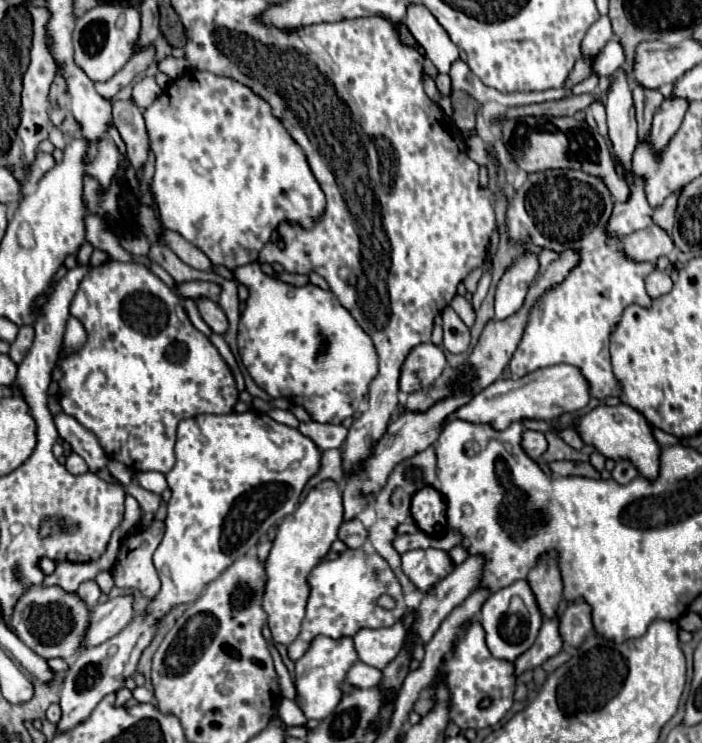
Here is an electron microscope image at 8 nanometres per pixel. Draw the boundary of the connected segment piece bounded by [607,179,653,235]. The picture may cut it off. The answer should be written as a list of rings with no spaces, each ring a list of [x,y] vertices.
[[[635,179],[635,185],[631,185],[633,201],[629,205],[615,203],[613,217],[607,225],[607,231],[611,235],[629,235],[637,229],[645,229],[653,223],[653,209],[645,201],[645,193],[641,189],[641,181]]]

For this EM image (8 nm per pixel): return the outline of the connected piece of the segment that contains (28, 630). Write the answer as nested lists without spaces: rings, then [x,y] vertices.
[[[31,585],[23,591],[23,595],[15,603],[11,627],[17,633],[17,637],[39,657],[67,659],[81,647],[83,635],[89,627],[89,605],[77,593],[65,591],[57,585],[53,587]]]

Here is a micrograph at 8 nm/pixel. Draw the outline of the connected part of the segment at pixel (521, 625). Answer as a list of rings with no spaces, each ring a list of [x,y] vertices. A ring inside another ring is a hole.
[[[521,579],[521,581],[515,581],[515,583],[507,585],[507,587],[499,589],[497,593],[493,593],[489,597],[489,601],[485,601],[485,605],[481,609],[481,615],[479,615],[479,621],[481,621],[483,629],[485,629],[489,651],[499,659],[515,661],[521,653],[525,653],[525,649],[529,649],[529,645],[533,645],[533,641],[535,641],[537,633],[539,633],[543,615],[539,611],[539,605],[535,601],[535,595],[533,595],[529,583],[525,579]],[[513,597],[519,597],[523,601],[523,607],[525,607],[523,611],[509,611]]]

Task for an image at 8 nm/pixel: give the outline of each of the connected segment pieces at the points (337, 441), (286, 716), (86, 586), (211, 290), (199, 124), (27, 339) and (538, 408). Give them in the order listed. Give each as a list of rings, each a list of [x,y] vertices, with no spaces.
[[[307,421],[299,423],[299,431],[305,433],[315,441],[315,445],[325,451],[325,449],[337,449],[343,445],[347,437],[347,429],[343,425],[331,425],[331,423],[317,423],[317,421]]]
[[[281,699],[279,705],[279,717],[287,723],[287,725],[305,725],[307,717],[303,715],[303,711],[289,699]]]
[[[83,581],[81,585],[79,585],[79,591],[77,591],[89,605],[95,605],[97,603],[97,599],[101,597],[101,589],[99,589],[99,585],[95,583],[95,581]]]
[[[191,281],[191,283],[177,285],[177,293],[183,295],[183,297],[191,297],[191,299],[197,299],[197,297],[213,297],[217,301],[217,297],[221,293],[221,285],[207,283],[207,281]]]
[[[187,69],[143,111],[143,117],[155,155],[155,177],[151,187],[141,183],[139,199],[151,205],[155,197],[161,223],[201,249],[211,263],[225,265],[229,271],[253,263],[279,223],[293,221],[311,227],[313,219],[323,213],[325,195],[301,147],[285,133],[281,121],[269,113],[269,105],[253,95],[251,89],[245,89],[245,85],[229,81],[229,77]]]
[[[23,325],[23,327],[19,329],[19,335],[17,335],[15,343],[11,343],[11,351],[9,351],[9,357],[11,357],[15,363],[19,363],[19,361],[25,357],[25,353],[29,351],[29,347],[31,347],[31,343],[33,343],[33,337],[35,337],[33,325]]]
[[[553,365],[537,369],[525,377],[517,379],[497,379],[493,385],[477,393],[467,405],[457,409],[449,419],[461,417],[473,423],[489,423],[495,429],[505,429],[513,421],[527,419],[545,419],[551,421],[563,413],[575,413],[583,409],[591,399],[591,389],[583,373],[573,365]]]

